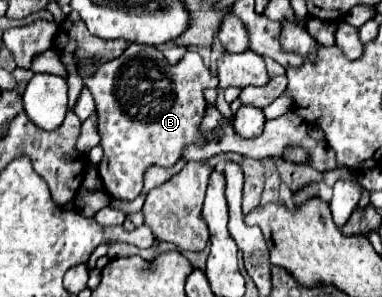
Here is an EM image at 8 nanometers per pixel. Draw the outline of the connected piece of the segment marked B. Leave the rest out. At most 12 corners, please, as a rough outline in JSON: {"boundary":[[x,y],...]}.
{"boundary":[[130,44],[84,86],[104,190],[132,202],[174,166],[218,86],[188,50]]}

